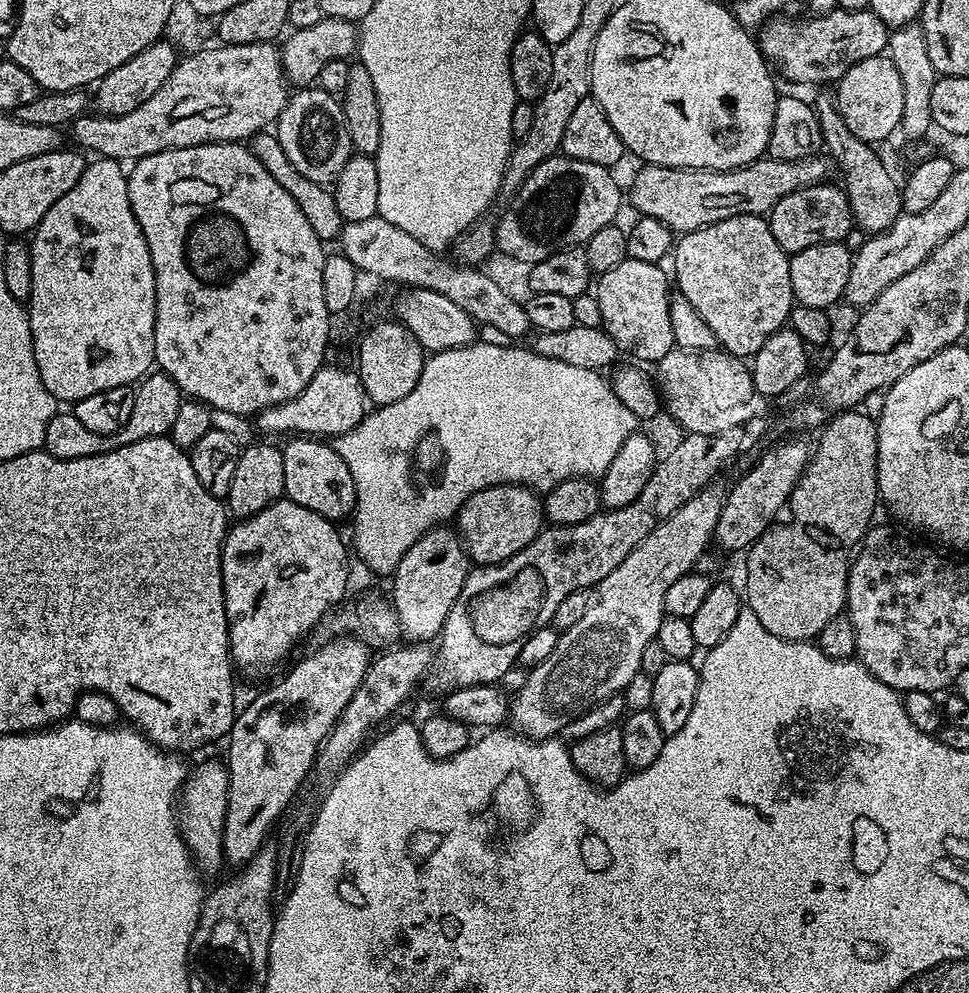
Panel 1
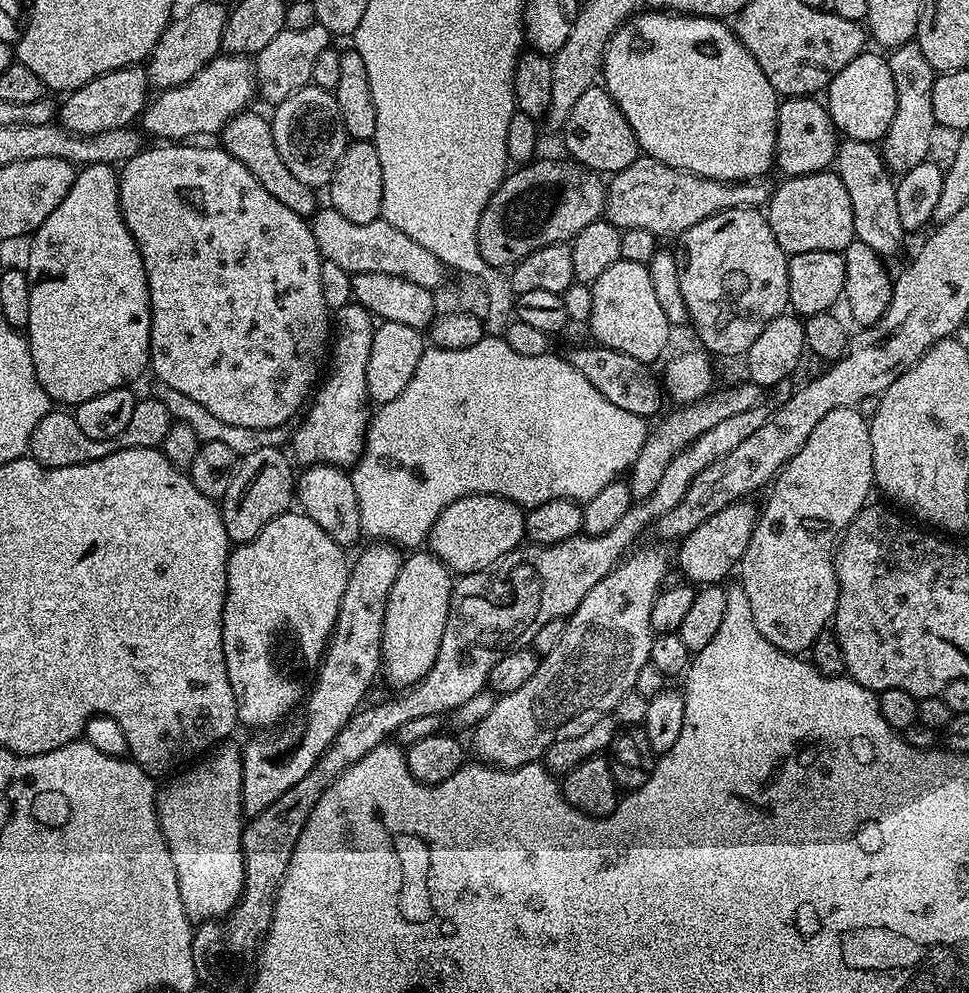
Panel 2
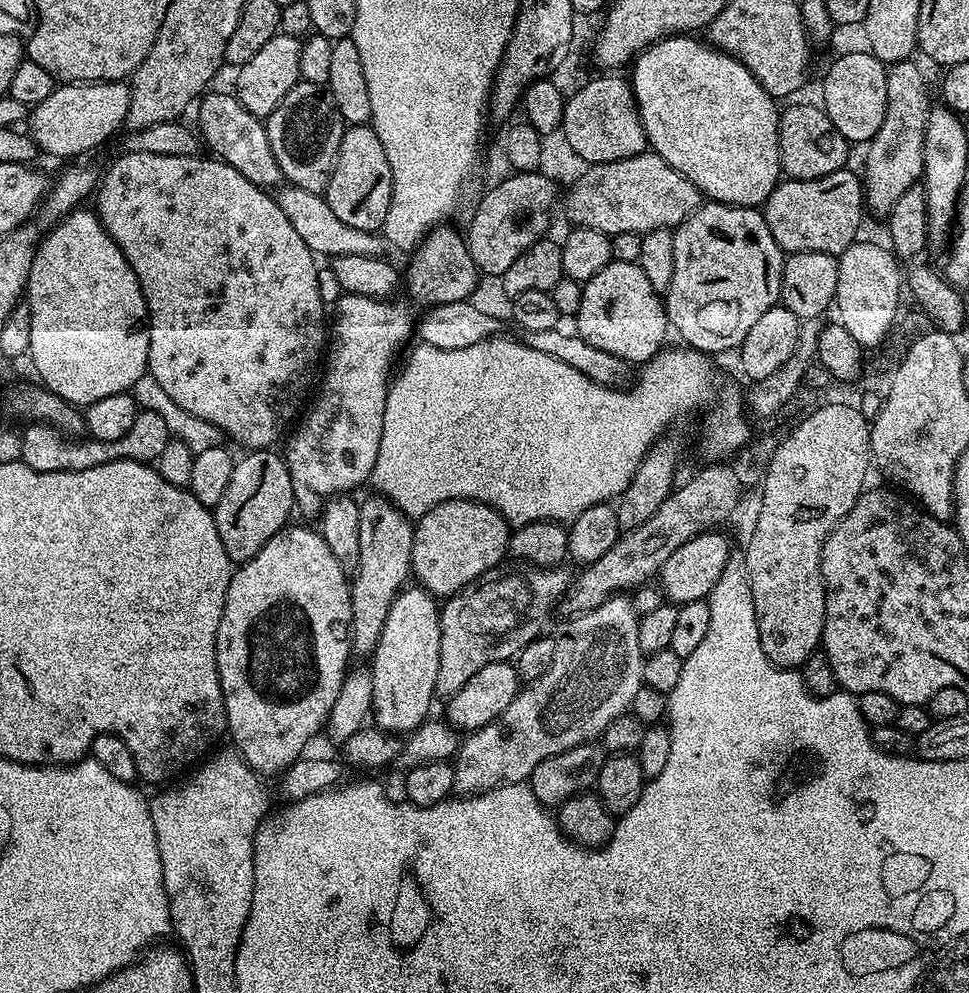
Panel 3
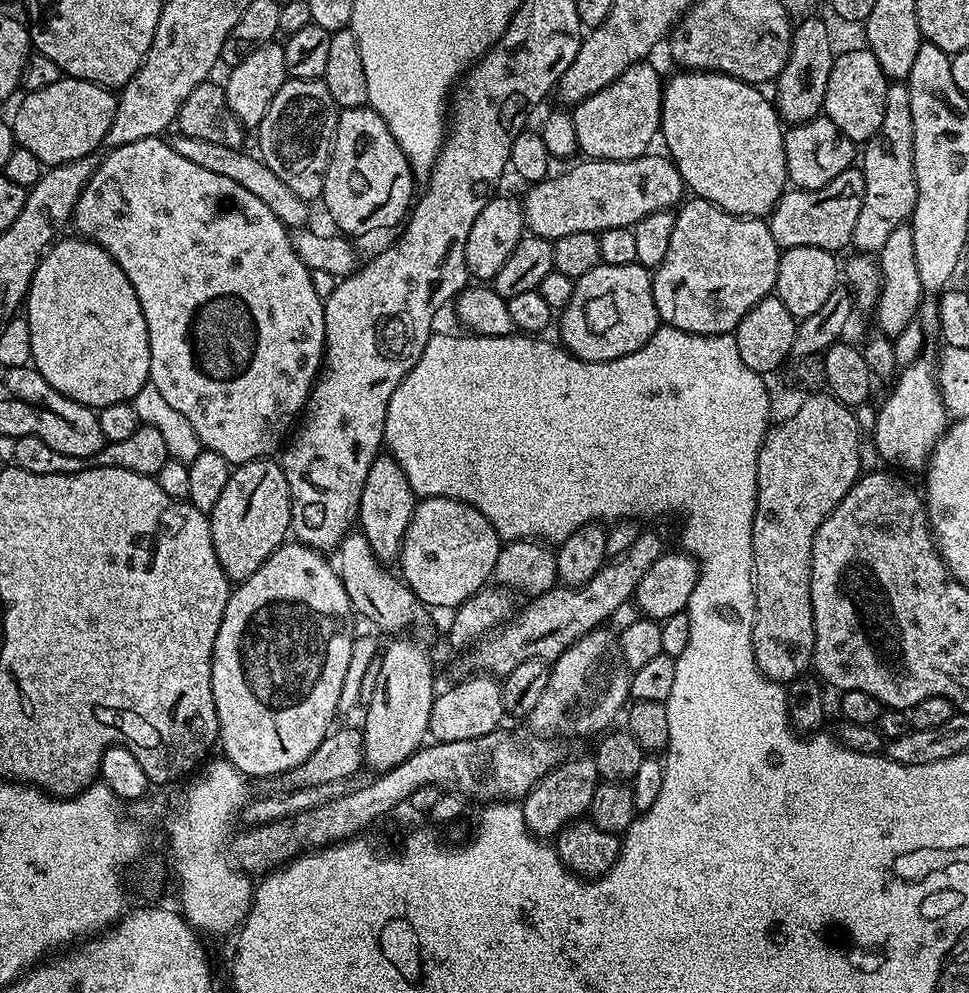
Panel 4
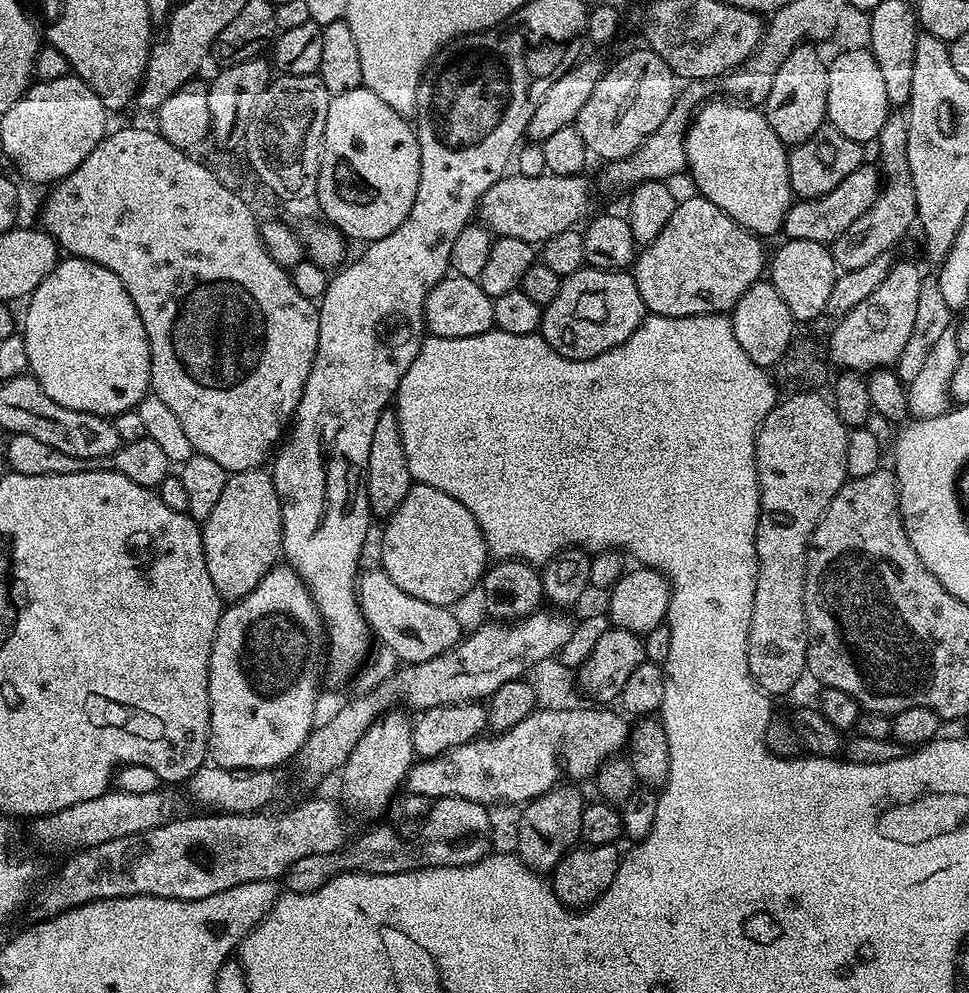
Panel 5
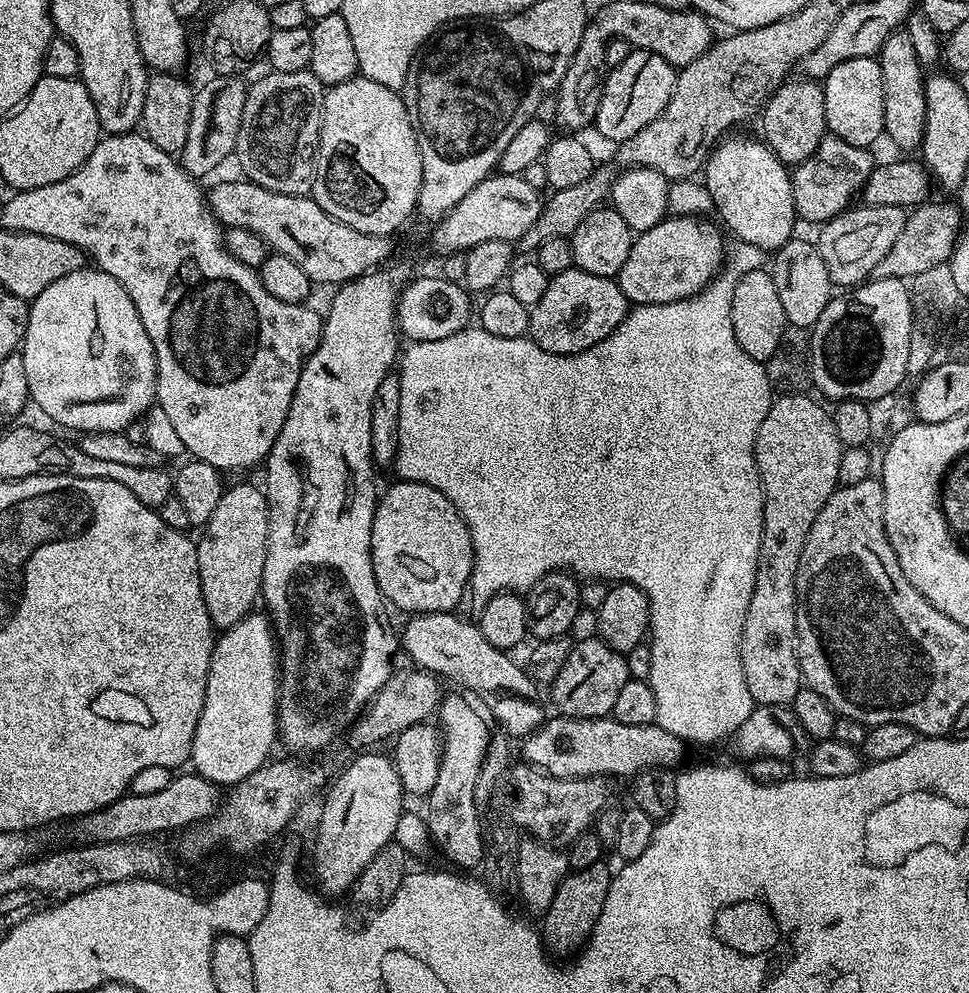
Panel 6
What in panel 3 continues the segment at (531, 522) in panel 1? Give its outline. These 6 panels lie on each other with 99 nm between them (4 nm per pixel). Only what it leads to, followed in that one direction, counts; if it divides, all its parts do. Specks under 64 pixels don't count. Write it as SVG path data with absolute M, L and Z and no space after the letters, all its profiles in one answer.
M447 500L434 510L430 510L415 521L412 529L414 534L414 550L412 551L412 576L417 580L419 587L424 588L437 598L447 598L455 592L461 592L470 582L474 582L482 574L499 564L505 563L509 555L508 537L510 525L502 513L490 504L474 500Z

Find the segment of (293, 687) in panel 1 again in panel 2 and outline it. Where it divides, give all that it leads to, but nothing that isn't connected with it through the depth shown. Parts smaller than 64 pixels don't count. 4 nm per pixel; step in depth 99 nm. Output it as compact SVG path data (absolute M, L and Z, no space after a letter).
M372 542L367 546L369 548L351 565L336 626L311 681L310 691L286 722L275 730L257 731L249 735L252 737L248 741L243 741L242 806L245 817L262 814L270 802L278 802L294 782L310 774L320 756L334 742L338 730L342 730L351 716L360 711L365 703L364 695L371 690L376 676L378 680L381 675L380 643L386 602L394 578L398 578L400 567L404 565L404 556L397 545L387 542Z

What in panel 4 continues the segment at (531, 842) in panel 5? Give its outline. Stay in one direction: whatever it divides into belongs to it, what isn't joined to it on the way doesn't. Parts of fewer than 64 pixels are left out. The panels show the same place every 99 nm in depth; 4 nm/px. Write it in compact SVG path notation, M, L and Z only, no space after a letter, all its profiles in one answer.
M591 755L576 756L573 760L561 759L523 797L524 817L532 835L537 838L554 838L570 822L581 819L594 802L594 790L602 783L600 771Z

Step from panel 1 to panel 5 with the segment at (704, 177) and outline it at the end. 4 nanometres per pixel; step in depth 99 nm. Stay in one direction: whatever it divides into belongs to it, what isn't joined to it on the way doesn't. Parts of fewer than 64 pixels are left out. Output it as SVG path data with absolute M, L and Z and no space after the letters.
M505 175L504 179L490 186L490 190L486 190L486 194L480 199L479 219L496 236L522 238L522 242L527 244L543 245L545 240L554 238L554 234L562 234L562 230L577 227L581 223L579 220L583 221L589 215L592 192L584 179L583 175Z

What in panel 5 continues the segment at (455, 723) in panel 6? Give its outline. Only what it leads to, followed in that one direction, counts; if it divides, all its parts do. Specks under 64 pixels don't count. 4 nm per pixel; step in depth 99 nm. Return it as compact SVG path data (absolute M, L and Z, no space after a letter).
M442 796L431 801L430 807L427 809L426 817L428 821L421 823L417 830L417 834L412 839L396 838L389 852L384 852L384 840L380 836L371 836L370 833L364 832L356 841L345 843L344 847L338 852L330 854L306 854L306 858L298 858L298 862L294 862L294 866L290 866L290 870L286 870L286 874L282 877L282 884L289 892L297 892L298 894L306 894L318 890L326 882L330 882L341 872L370 872L377 876L382 874L402 874L403 872L413 872L414 870L422 870L423 868L461 868L462 866L470 866L477 864L489 855L491 845L491 826L488 817L488 808L482 804L475 804L466 798L458 798L457 796Z

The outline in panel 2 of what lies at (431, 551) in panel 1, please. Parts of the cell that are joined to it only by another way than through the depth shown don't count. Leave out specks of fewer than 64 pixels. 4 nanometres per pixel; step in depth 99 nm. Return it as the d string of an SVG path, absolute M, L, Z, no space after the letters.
M416 550L404 556L404 565L400 567L398 578L394 578L394 586L386 602L380 643L382 676L396 687L393 689L411 688L426 675L430 666L434 666L438 646L442 646L442 634L446 630L453 587L453 573L431 551Z

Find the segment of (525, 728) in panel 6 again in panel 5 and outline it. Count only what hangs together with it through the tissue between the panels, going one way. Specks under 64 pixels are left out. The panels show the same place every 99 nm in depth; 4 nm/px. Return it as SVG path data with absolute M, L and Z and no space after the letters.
M373 566L369 572L368 569L361 571L356 586L356 596L360 600L360 609L364 614L364 620L368 623L371 635L375 639L377 636L404 664L417 664L426 662L430 658L438 658L449 648L456 647L462 639L460 620L452 613L455 611L451 607L422 602L422 598L414 598L410 594L406 594L406 590L398 590L398 586L394 586L394 582L390 582L388 575L379 566Z

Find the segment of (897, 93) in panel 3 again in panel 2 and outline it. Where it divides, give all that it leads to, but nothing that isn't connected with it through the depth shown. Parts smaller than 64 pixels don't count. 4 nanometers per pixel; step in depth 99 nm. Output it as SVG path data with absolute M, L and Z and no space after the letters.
M914 42L891 49L886 59L890 66L890 74L894 74L894 118L890 122L888 132L882 141L884 163L893 173L903 174L914 166L929 159L932 148L932 135L938 132L934 118L934 106L931 105L931 90L937 78L930 62L926 62L926 54Z

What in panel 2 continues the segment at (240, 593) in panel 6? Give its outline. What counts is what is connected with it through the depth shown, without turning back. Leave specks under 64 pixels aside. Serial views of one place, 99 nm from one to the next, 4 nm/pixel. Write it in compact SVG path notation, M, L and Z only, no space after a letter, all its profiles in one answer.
M268 448L239 457L236 472L230 478L230 487L226 489L224 499L219 501L222 522L233 545L250 542L275 516L293 507L294 464L283 454L279 448Z

